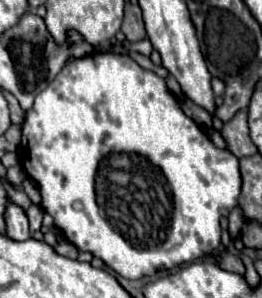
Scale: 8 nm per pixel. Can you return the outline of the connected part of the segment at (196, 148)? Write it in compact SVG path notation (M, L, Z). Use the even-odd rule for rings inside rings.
M93 53L81 59L75 59L67 63L61 73L51 81L47 89L43 89L37 97L33 107L25 113L23 121L23 137L19 145L19 161L27 175L35 179L41 191L41 209L49 213L55 219L55 227L63 233L63 237L73 243L79 251L89 251L93 257L99 257L109 269L115 273L127 277L127 279L141 279L151 277L159 271L175 269L183 263L191 263L221 245L221 215L229 215L229 211L237 205L237 197L241 191L241 175L239 175L239 161L233 153L227 149L219 149L211 143L211 139L199 129L199 125L189 119L177 99L169 93L163 77L159 77L153 71L147 71L139 67L131 57L127 55L115 55L115 53Z

